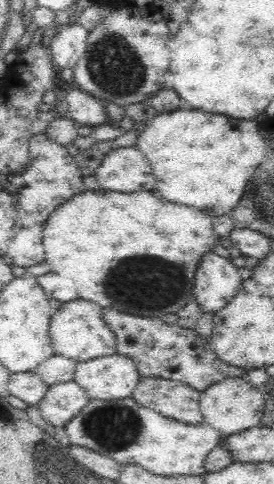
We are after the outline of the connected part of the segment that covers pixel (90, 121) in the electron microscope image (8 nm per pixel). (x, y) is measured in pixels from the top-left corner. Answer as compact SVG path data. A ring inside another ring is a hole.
M71 86L70 90L67 90L66 99L67 109L62 113L75 121L78 126L93 128L109 121L104 103L91 94Z

